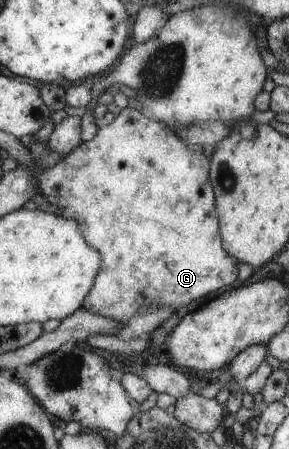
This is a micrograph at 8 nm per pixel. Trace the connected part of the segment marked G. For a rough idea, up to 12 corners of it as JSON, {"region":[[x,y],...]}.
{"region":[[139,110],[37,171],[124,324],[230,286],[211,159]]}

